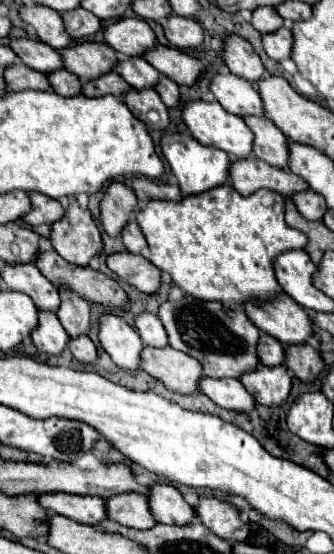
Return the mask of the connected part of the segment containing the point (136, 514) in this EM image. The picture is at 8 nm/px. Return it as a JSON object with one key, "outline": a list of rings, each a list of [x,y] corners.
{"outline":[[[116,494],[106,500],[106,510],[108,518],[122,526],[146,530],[156,524],[148,510],[148,500],[144,494]]]}

